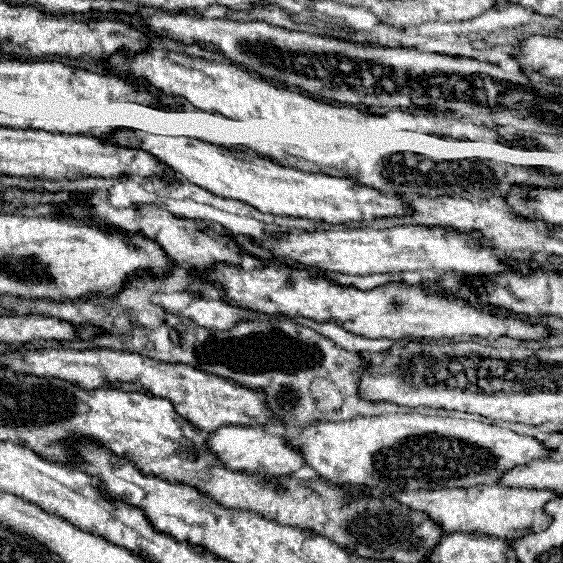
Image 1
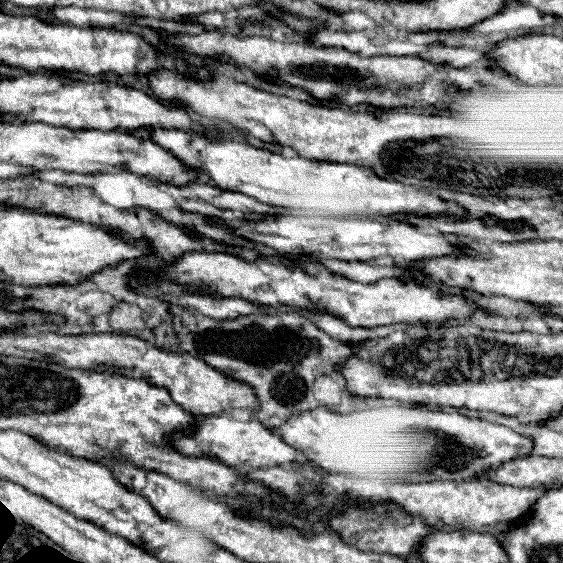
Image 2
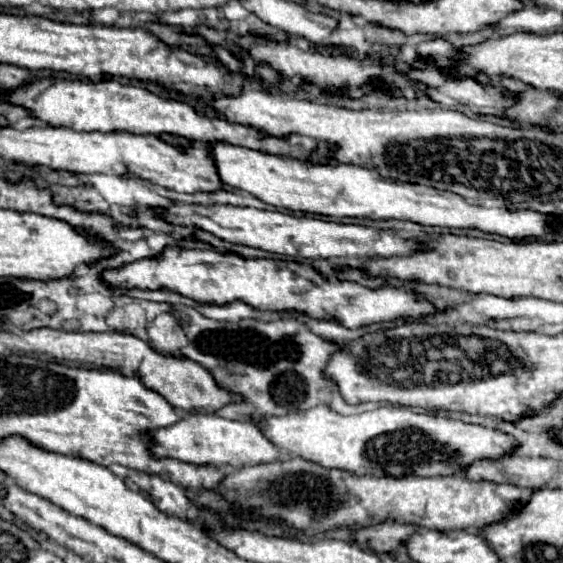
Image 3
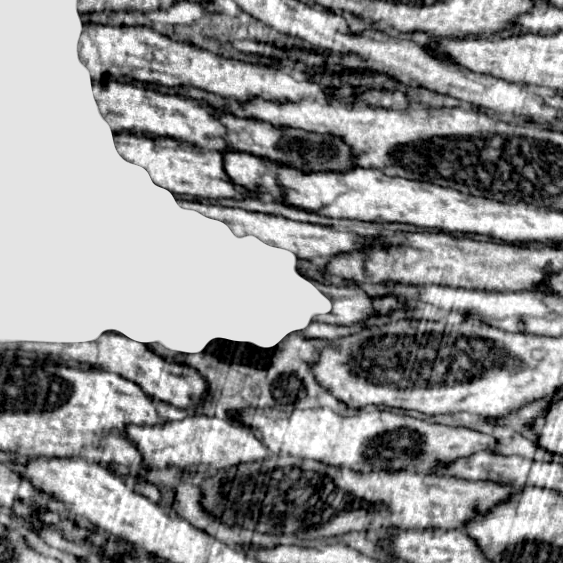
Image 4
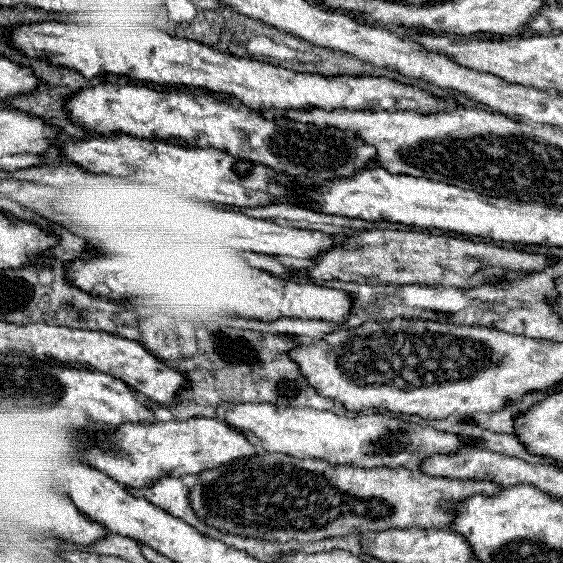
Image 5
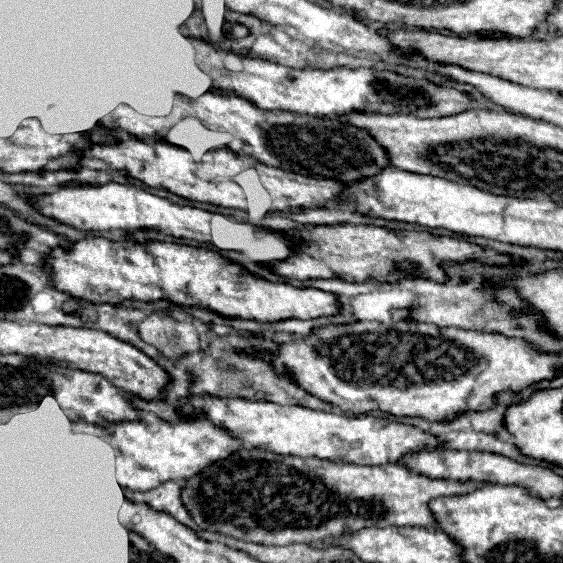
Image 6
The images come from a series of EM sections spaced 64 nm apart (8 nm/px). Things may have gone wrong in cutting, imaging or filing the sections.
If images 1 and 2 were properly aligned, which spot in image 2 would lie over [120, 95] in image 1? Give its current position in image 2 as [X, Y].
[118, 106]

